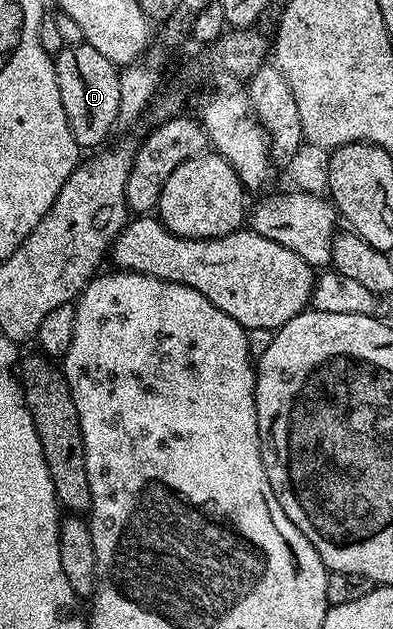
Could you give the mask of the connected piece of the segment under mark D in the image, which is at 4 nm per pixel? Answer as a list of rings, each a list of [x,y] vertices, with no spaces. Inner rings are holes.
[[[88,44],[68,45],[54,57],[56,79],[60,83],[60,103],[68,115],[68,127],[83,150],[94,151],[118,125],[120,111],[119,66],[113,65],[96,47]]]

